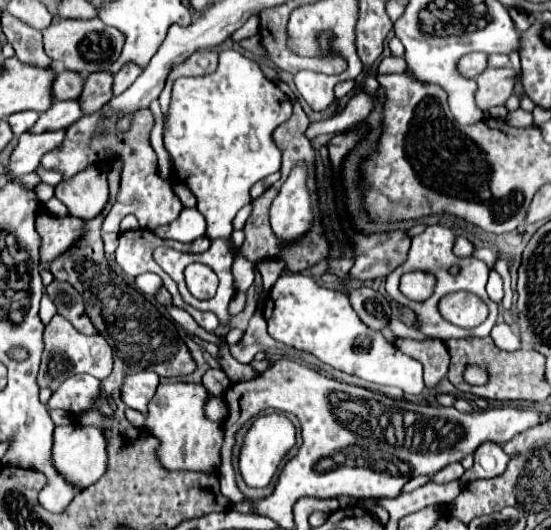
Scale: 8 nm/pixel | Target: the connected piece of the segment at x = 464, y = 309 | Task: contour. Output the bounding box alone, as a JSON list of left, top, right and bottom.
[439,292,487,328]

